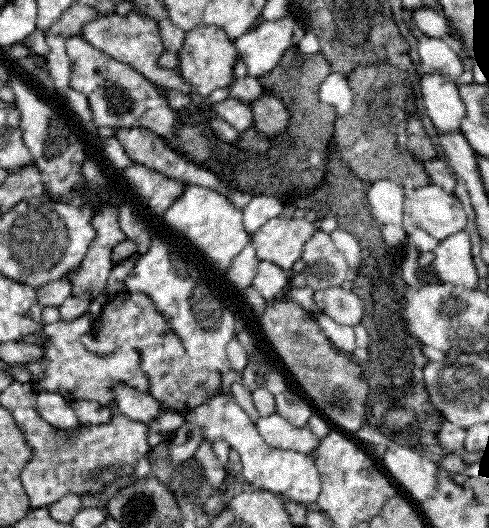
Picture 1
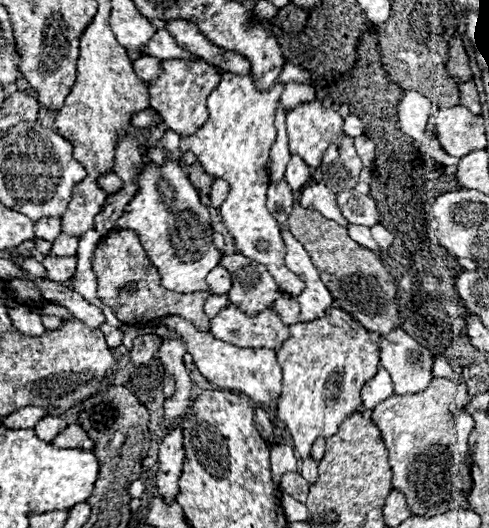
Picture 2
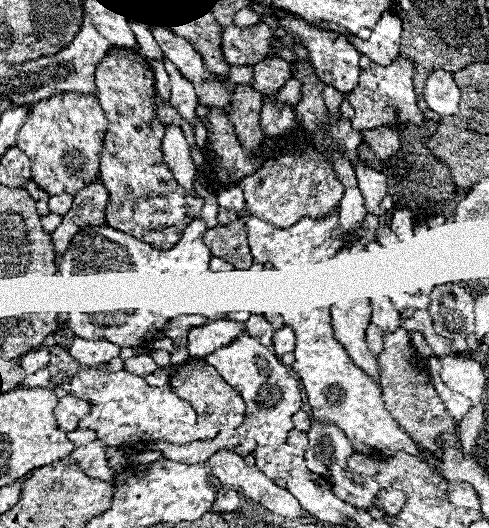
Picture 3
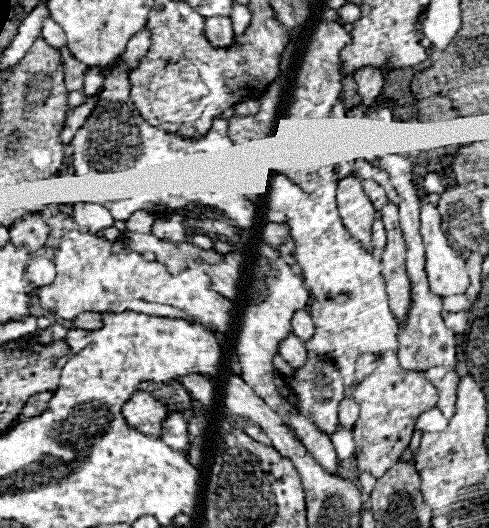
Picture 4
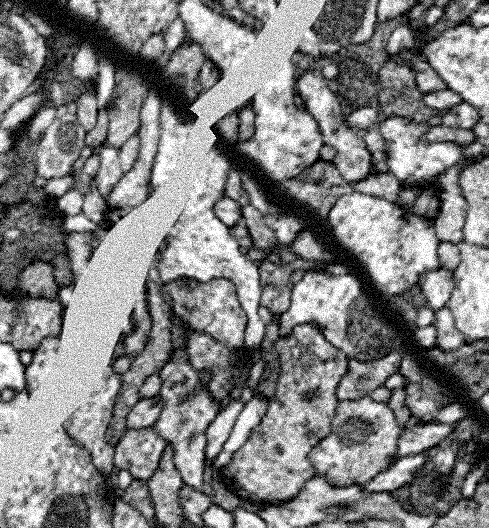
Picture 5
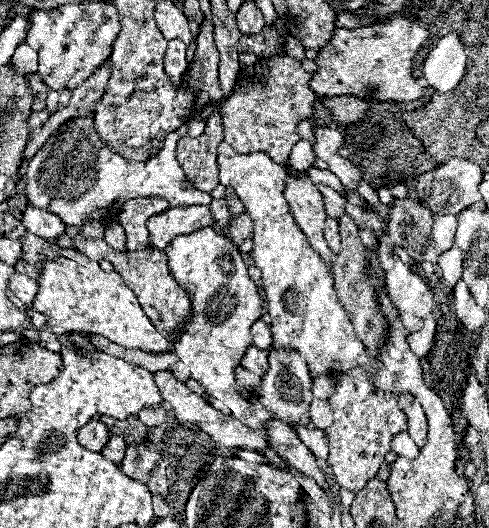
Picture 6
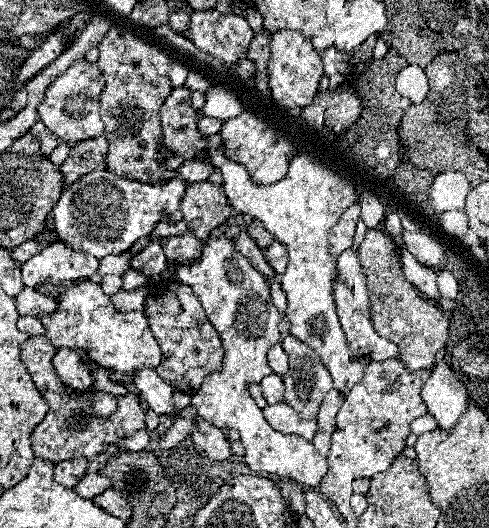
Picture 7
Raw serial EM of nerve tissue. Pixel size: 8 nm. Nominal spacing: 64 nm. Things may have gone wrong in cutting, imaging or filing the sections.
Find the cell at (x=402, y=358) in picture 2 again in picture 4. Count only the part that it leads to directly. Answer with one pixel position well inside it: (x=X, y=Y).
(x=445, y=379)

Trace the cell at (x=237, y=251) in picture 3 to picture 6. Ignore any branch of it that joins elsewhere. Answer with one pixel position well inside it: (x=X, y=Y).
(x=199, y=156)

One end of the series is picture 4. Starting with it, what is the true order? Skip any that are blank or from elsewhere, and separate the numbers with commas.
4, 6, 3, 5, 7, 1, 2

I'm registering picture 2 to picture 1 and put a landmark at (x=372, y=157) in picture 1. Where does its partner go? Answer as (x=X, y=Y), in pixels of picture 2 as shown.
(x=404, y=71)

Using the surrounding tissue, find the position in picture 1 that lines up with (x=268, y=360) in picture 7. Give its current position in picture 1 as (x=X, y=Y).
(x=227, y=357)

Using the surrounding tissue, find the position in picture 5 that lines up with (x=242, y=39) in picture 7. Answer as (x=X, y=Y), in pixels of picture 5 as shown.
(x=121, y=446)

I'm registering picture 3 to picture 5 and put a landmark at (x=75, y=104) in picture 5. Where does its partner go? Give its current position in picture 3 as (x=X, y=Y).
(x=461, y=345)

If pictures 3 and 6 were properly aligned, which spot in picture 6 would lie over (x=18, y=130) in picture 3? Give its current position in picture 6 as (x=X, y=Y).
(x=34, y=32)

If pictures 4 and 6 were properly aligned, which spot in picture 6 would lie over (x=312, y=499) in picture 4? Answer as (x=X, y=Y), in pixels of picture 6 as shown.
(x=310, y=511)

